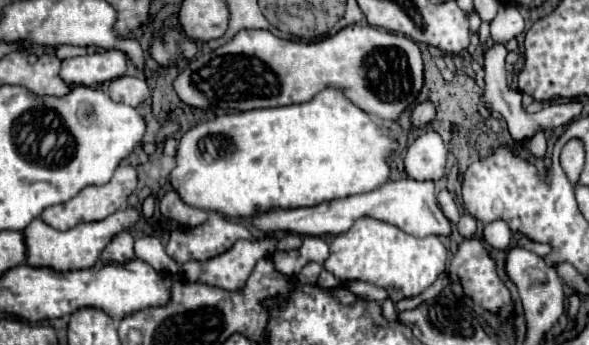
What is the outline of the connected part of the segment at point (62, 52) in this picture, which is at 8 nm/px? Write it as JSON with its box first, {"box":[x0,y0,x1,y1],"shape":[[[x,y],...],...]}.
{"box":[57,45,87,59],"shape":[[[61,45],[61,47],[57,47],[57,57],[59,57],[59,59],[77,57],[77,55],[85,55],[85,53],[87,53],[85,47],[71,47],[71,45]]]}

